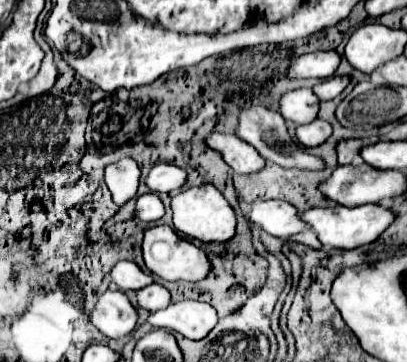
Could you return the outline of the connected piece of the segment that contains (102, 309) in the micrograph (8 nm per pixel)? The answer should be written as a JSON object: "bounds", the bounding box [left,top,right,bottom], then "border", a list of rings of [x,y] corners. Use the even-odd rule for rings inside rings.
{"bounds":[91,291,137,339],"border":[[[105,291],[91,311],[91,323],[111,339],[125,337],[135,329],[137,311],[125,293]]]}

